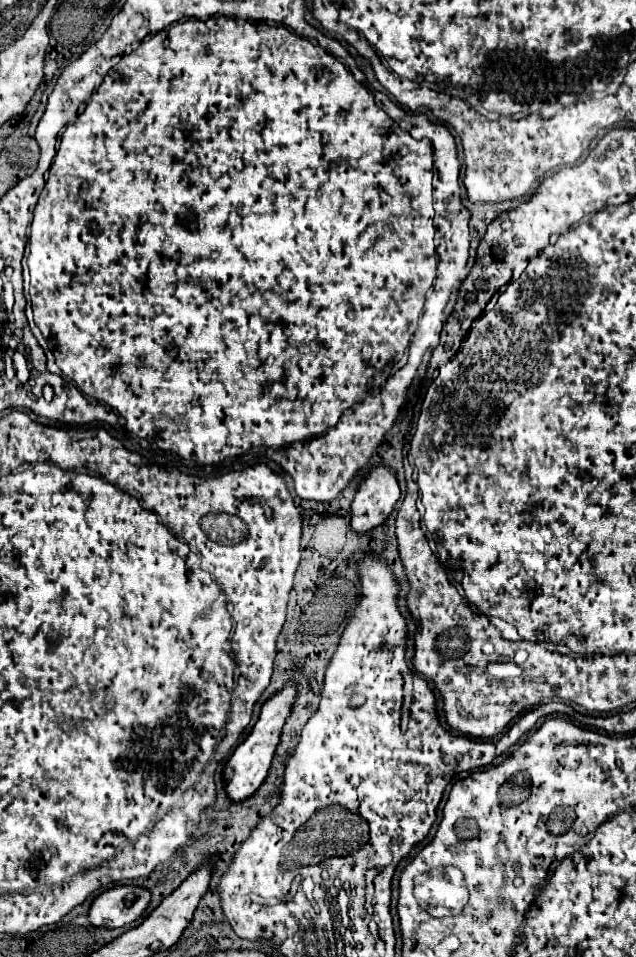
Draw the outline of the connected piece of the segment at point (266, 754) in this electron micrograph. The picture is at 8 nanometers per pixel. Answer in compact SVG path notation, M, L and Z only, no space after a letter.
M293 684L285 686L279 694L275 694L271 700L267 700L263 704L263 710L261 710L261 716L255 724L255 728L251 730L251 734L235 748L233 756L229 758L229 762L225 764L223 768L223 780L225 780L225 792L227 792L227 798L231 802L243 802L245 798L249 798L265 780L267 772L269 772L269 766L271 766L271 760L273 760L273 754L275 754L275 748L279 744L279 734L281 734L281 728L287 720L287 716L291 714L291 706L293 706L293 700L297 696L297 690Z

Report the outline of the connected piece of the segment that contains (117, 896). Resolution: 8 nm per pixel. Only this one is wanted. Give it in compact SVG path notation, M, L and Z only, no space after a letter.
M115 886L101 892L89 906L89 922L97 928L121 928L135 922L149 904L149 890Z

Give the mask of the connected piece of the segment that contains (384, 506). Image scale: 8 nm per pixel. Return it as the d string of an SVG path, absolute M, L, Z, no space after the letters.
M373 466L363 474L351 502L351 526L357 534L383 524L399 500L399 482L389 466Z

